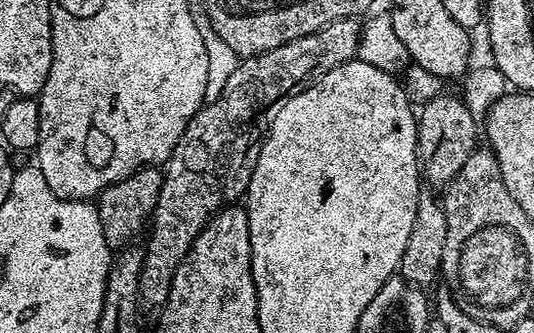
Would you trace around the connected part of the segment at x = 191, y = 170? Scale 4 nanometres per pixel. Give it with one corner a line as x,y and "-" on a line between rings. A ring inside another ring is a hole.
357,18
332,21
316,29
316,33
308,33
296,41
288,41
288,45
280,45
263,55
243,58
238,64
236,73
228,77
228,85
224,85
224,93
220,93
216,101
202,106
192,117
192,121
188,121
176,149
165,164
160,197
156,201
152,222
148,227
150,240
144,243
138,297
143,312
161,312
172,289
172,277
176,277
176,269
180,269
180,261
184,261
188,249
192,249
196,237
206,228
206,222
223,207
237,204
245,196
248,181
252,181
252,169
256,169
256,157
260,157
260,149
266,140
266,131
270,128
275,111
287,99
308,89
310,84
327,75
332,69
355,58
358,53
359,30
360,23

